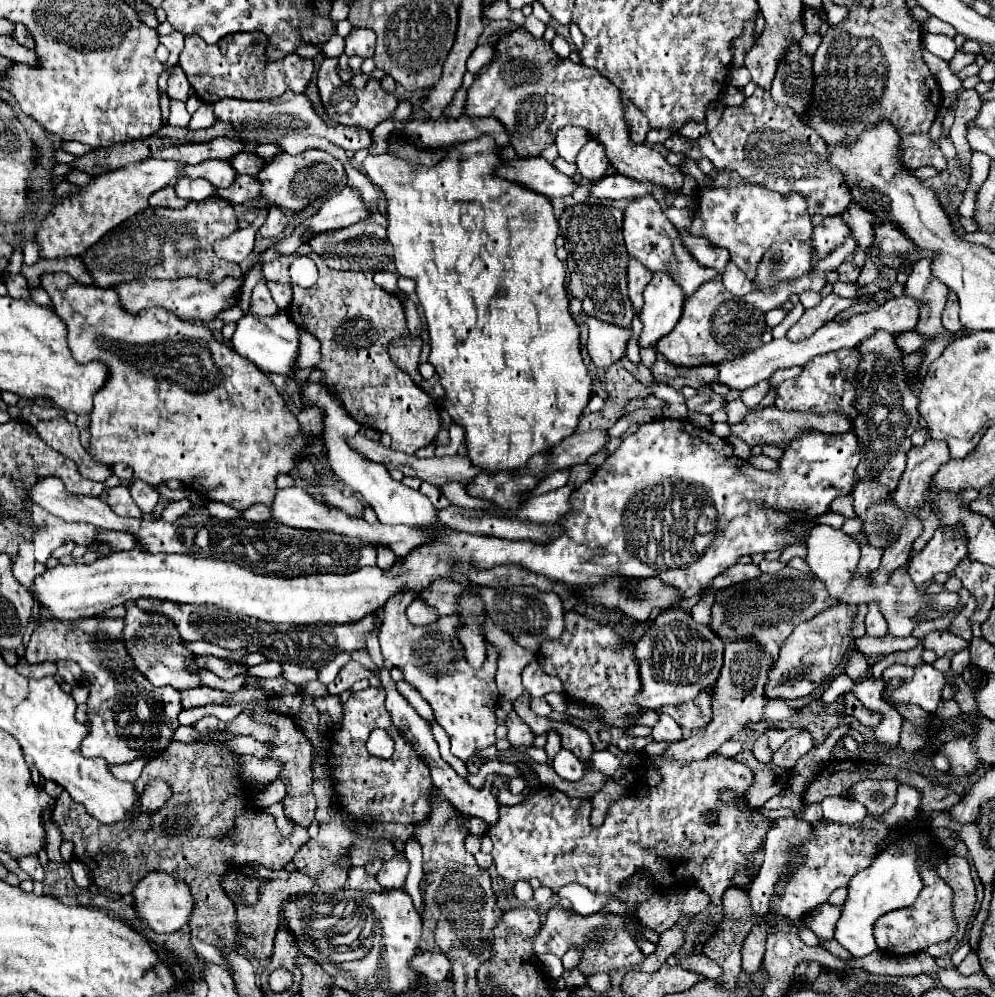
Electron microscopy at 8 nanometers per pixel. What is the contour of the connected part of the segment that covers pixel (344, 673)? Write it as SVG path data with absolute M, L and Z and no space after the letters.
M348 661L348 663L342 667L340 675L328 685L328 691L330 691L332 695L340 695L340 693L348 691L356 681L368 679L370 675L372 675L372 671L368 671L364 665L360 665L360 663L356 663L356 661Z

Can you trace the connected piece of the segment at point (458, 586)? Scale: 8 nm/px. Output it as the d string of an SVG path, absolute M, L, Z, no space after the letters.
M434 579L432 587L420 591L420 599L432 607L438 615L454 615L456 613L456 599L468 585L450 581L450 579Z

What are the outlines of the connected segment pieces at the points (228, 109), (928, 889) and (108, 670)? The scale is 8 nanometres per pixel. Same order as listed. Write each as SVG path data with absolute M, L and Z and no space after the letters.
M286 91L284 95L276 97L276 99L268 99L268 101L260 101L260 103L248 103L248 101L240 101L240 99L220 99L214 105L214 115L216 121L224 121L230 123L234 133L232 139L240 141L246 145L246 149L252 149L256 143L276 143L280 137L286 135L294 135L294 133L304 133L304 135L318 135L318 137L326 137L328 141L332 141L334 145L342 147L342 149L368 149L372 143L372 133L360 127L344 127L344 125L334 125L334 123L326 123L322 121L314 109L312 103L306 99L306 95L298 95L294 91Z
M934 842L928 844L924 851L925 860L919 867L924 887L922 887L916 903L910 907L886 913L884 917L878 919L878 923L874 927L874 935L876 935L880 951L892 953L892 955L910 955L910 953L926 949L932 943L946 941L946 939L954 937L954 933L956 933L954 915L952 915L952 889L940 879L940 875L937 873L938 865L944 860L944 850L937 842Z
M40 609L40 619L36 629L26 645L26 659L28 663L44 663L44 661L74 661L82 667L80 683L88 687L90 701L88 705L88 737L82 741L82 755L84 757L102 757L110 765L114 763L130 763L138 757L150 759L154 751L160 751L170 745L172 733L178 729L178 713L180 707L180 693L172 687L152 687L136 667L132 667L132 657L126 651L122 641L124 633L124 617L84 617L72 623L52 619L48 611Z

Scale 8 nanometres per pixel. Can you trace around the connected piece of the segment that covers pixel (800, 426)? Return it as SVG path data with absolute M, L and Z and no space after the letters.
M774 405L764 407L760 411L748 411L744 415L744 419L738 425L730 427L730 433L734 437L740 437L742 441L746 441L750 447L754 445L776 445L780 449L788 447L788 443L792 443L792 439L800 437L804 431L820 431L820 433L846 433L850 429L850 421L844 415L838 413L826 413L826 415L814 415L814 413L800 413L800 411L792 411L792 413L784 413L780 409L776 409Z

